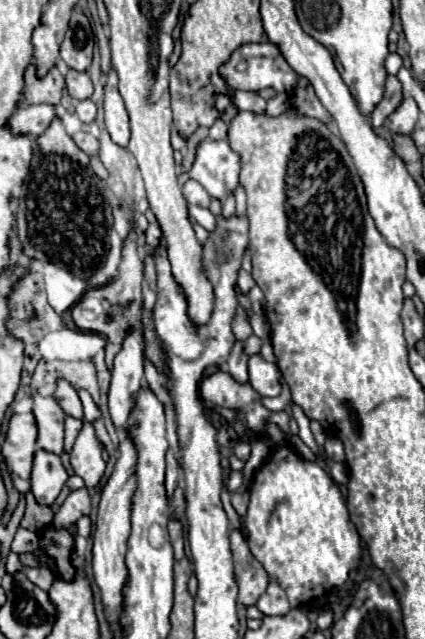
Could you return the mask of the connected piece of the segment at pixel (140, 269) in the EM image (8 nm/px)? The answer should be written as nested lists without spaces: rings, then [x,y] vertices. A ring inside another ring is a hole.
[[[132,226],[128,236],[124,238],[122,244],[122,256],[120,256],[120,264],[118,264],[118,276],[98,288],[90,288],[86,290],[86,294],[80,298],[80,302],[74,306],[72,310],[72,318],[74,324],[80,330],[90,330],[90,332],[100,332],[106,336],[108,344],[106,344],[106,366],[112,368],[114,356],[118,354],[118,350],[122,348],[122,340],[126,336],[126,330],[130,326],[138,326],[142,324],[142,280],[144,280],[144,262],[138,254],[138,234],[136,228]],[[106,316],[112,316],[112,320],[108,322]]]

